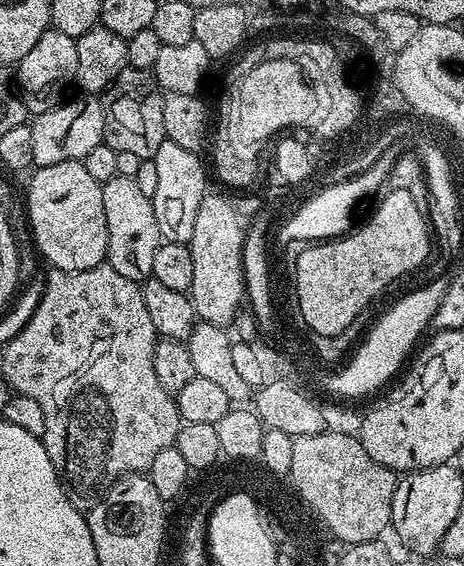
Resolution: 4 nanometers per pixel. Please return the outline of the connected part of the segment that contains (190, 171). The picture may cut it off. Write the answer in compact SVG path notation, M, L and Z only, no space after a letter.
M164 141L158 148L154 159L158 168L158 184L151 198L154 204L154 220L158 220L158 232L165 242L192 241L194 219L198 217L198 204L202 204L204 195L209 193L208 174L200 163L201 155L195 150L187 150L181 145Z

